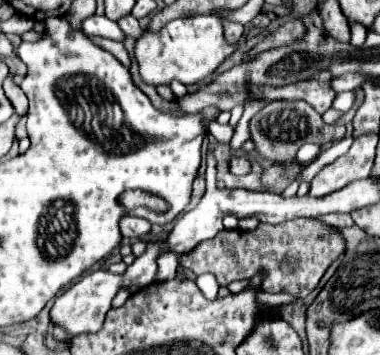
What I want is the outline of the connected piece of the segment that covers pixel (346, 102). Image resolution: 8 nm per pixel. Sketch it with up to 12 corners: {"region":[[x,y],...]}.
{"region":[[355,92],[337,95],[332,108],[347,112],[355,102]]}

